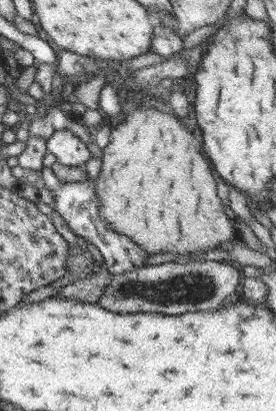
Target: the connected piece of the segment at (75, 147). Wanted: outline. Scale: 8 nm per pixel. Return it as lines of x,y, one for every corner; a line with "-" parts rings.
69,129
53,131
52,135
45,141
44,150
52,153
56,162
67,166
77,166
91,156
86,149
85,143

